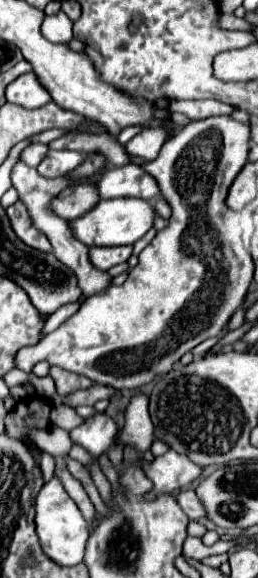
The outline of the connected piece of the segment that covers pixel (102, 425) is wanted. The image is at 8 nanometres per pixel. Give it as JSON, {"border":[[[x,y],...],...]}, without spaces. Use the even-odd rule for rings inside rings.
{"border":[[[97,413],[85,419],[85,423],[75,427],[69,435],[71,435],[73,445],[81,445],[93,459],[99,459],[99,455],[109,451],[117,433],[119,429],[115,421],[107,417],[105,413]]]}

